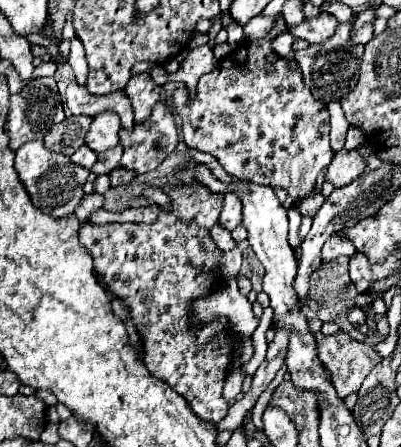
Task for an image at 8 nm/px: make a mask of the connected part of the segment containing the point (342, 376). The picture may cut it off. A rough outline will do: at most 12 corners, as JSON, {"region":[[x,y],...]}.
{"region":[[346,332],[318,336],[340,398],[358,392],[382,360]]}

